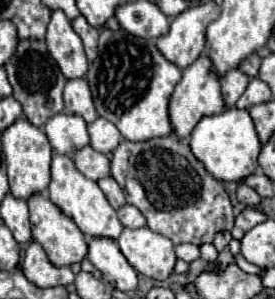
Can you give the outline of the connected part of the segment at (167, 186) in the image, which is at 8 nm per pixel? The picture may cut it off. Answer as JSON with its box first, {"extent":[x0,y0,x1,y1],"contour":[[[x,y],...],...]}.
{"extent":[112,136,234,244],"contour":[[[176,136],[152,138],[144,142],[122,140],[112,152],[112,178],[126,194],[126,202],[136,206],[148,220],[148,228],[170,238],[174,244],[212,242],[216,232],[232,230],[234,214],[224,186],[202,168],[190,146]]]}

